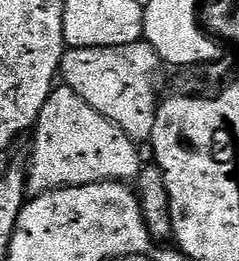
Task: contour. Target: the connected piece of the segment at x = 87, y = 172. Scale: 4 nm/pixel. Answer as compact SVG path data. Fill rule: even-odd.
M70 86L53 88L42 107L32 141L32 166L26 169L26 189L39 195L55 189L93 185L99 181L135 182L140 173L137 142L123 133L113 121L106 119L86 99L74 95Z

